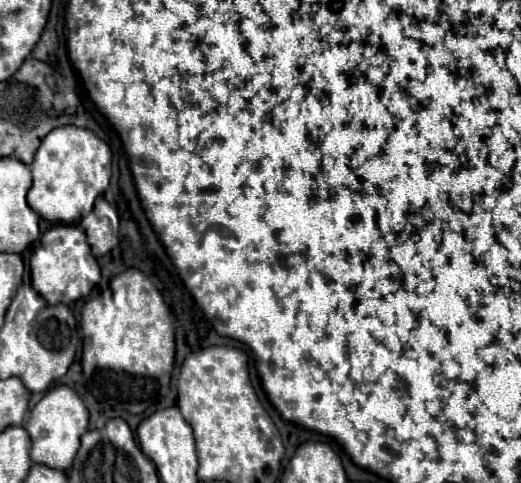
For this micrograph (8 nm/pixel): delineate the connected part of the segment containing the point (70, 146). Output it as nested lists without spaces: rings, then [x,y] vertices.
[[[76,126],[54,128],[40,144],[32,170],[32,188],[28,192],[30,208],[50,222],[76,224],[86,214],[90,214],[94,200],[104,194],[110,182],[112,152],[106,142],[102,142],[92,130]]]

